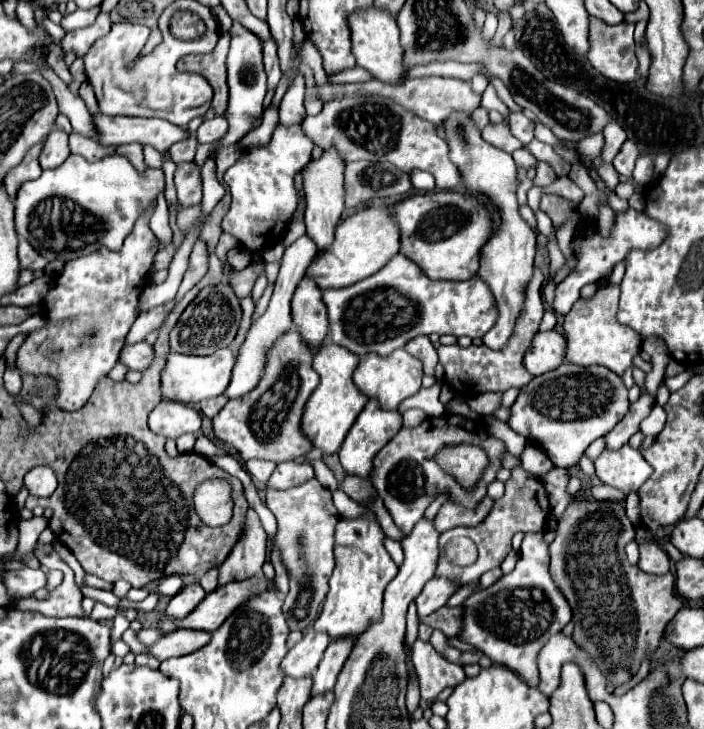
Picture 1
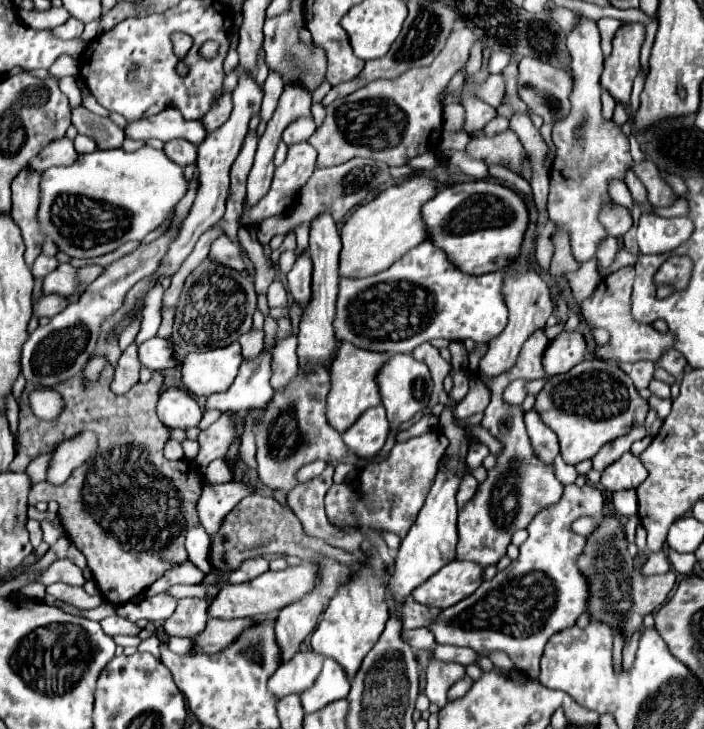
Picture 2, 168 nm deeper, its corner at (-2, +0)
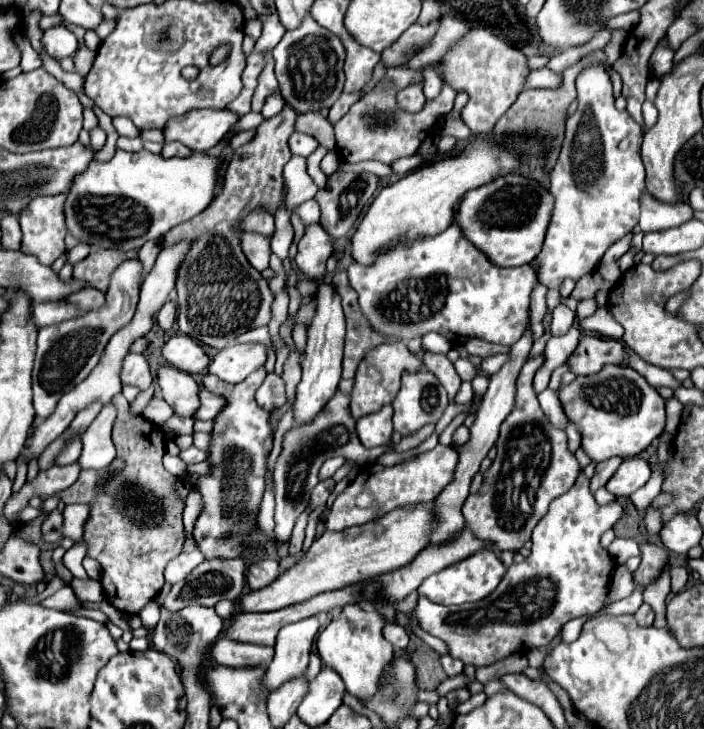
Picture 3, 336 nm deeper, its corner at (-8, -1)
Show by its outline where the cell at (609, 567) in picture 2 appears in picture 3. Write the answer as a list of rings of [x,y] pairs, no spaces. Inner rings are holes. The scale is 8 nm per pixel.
[[[676,565],[670,569],[670,577],[672,577],[672,593],[680,593],[688,581],[688,569],[682,565]]]

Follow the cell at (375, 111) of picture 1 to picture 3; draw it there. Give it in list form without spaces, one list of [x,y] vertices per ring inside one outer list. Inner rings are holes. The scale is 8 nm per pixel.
[[[390,67],[386,77],[374,87],[374,91],[370,91],[366,97],[362,97],[350,107],[350,111],[334,125],[338,151],[344,157],[344,161],[358,163],[366,159],[376,159],[376,161],[390,165],[392,161],[400,157],[416,153],[420,143],[426,139],[428,131],[434,129],[438,115],[446,115],[448,111],[452,111],[452,103],[456,97],[456,91],[452,91],[452,87],[444,83],[438,99],[428,101],[424,105],[424,111],[406,113],[396,105],[396,91],[400,91],[402,87],[410,83],[418,83],[418,81],[422,81],[422,71]]]

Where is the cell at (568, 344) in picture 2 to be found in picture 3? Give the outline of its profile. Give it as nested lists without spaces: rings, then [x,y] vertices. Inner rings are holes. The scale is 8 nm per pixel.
[[[586,335],[576,351],[568,357],[568,363],[570,363],[570,369],[572,373],[576,375],[594,375],[598,371],[602,371],[604,365],[628,365],[628,353],[624,351],[624,343],[618,341],[618,339],[602,339],[602,337],[592,337],[592,335]]]

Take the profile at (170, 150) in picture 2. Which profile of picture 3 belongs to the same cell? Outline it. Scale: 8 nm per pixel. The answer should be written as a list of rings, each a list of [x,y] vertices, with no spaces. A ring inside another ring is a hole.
[[[172,141],[172,143],[166,143],[162,147],[162,153],[160,155],[164,155],[164,157],[188,157],[188,155],[192,155],[192,151],[188,147],[184,147],[182,143]]]

